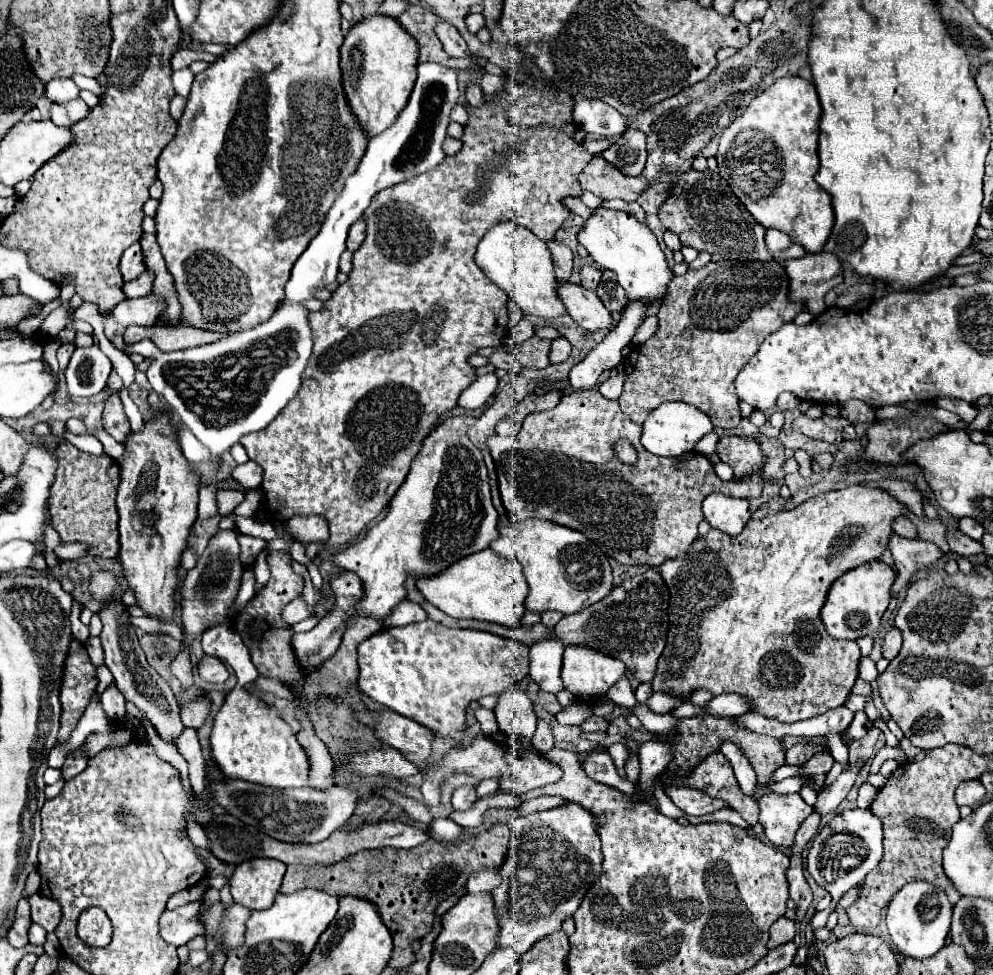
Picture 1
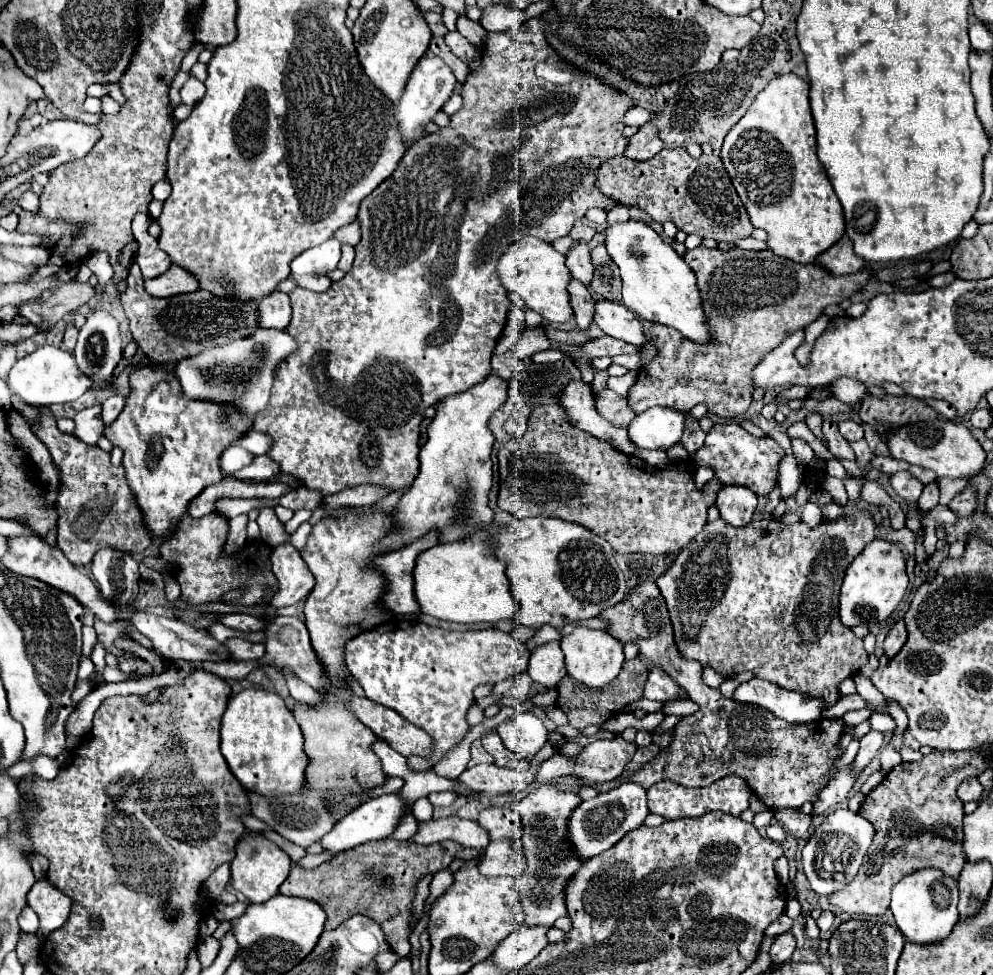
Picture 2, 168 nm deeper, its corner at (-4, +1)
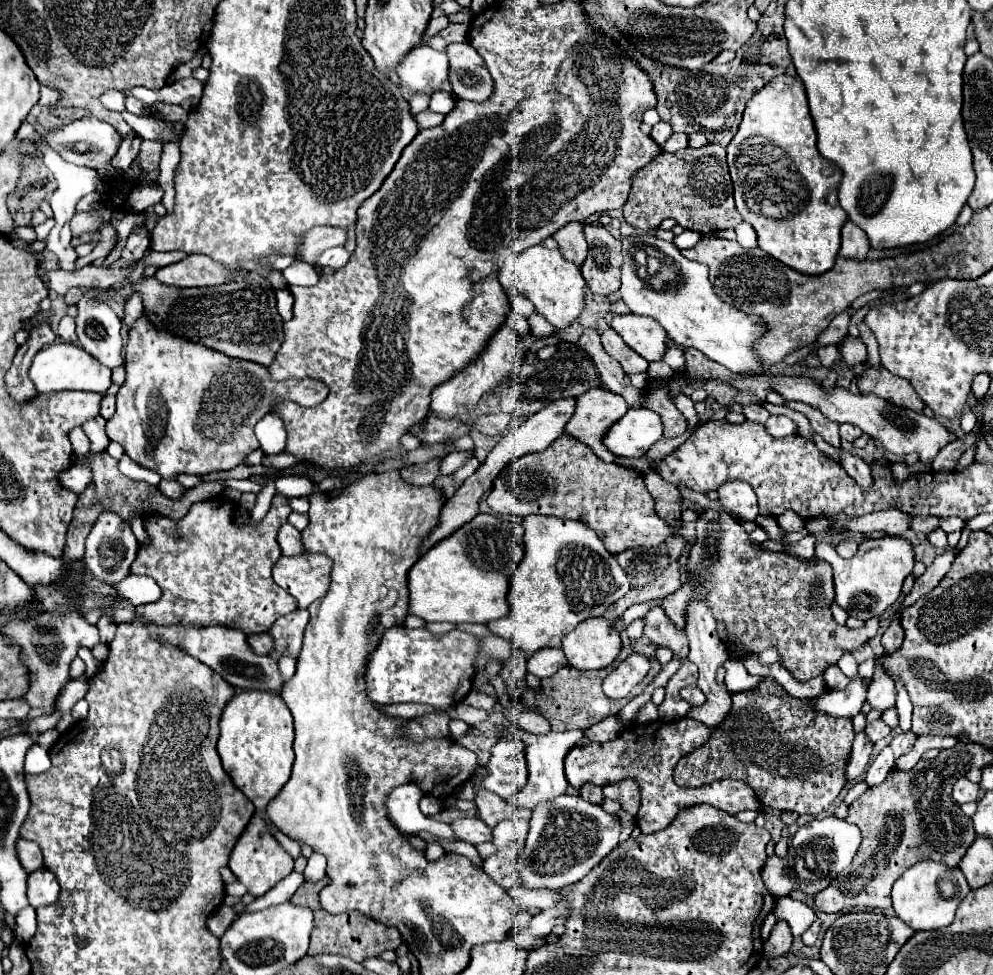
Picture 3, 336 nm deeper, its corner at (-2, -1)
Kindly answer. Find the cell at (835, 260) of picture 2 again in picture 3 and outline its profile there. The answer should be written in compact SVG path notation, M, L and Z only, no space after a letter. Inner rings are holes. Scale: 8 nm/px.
M846 221L846 225L842 227L840 255L842 257L858 257L862 261L862 259L866 259L868 249L870 249L868 235L858 225L854 225L852 221Z

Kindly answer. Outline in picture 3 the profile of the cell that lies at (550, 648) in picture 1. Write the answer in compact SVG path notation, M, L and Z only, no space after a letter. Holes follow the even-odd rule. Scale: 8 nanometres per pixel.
M540 649L540 653L536 653L528 659L528 671L532 675L536 675L538 679L550 677L564 665L566 665L566 657L564 657L562 649Z

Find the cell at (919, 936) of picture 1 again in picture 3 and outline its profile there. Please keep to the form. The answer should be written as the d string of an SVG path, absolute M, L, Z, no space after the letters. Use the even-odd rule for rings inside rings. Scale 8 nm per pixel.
M920 861L912 865L892 889L892 905L896 917L900 917L914 931L930 931L948 927L954 921L958 903L968 895L970 885L958 867L948 867L934 861Z

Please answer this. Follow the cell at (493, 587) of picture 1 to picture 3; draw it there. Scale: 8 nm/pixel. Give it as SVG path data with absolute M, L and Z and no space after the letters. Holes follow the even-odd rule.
M478 513L472 521L456 529L450 537L438 541L428 549L416 565L408 571L408 591L410 591L410 615L432 621L448 621L454 625L460 623L488 623L508 615L508 589L510 575L506 571L492 571L488 565L518 563L518 555L512 555L514 549L502 547L522 547L522 541L512 537L512 531L524 531L522 525L502 521L494 515ZM500 551L500 553L494 553ZM504 551L504 553L502 553Z

